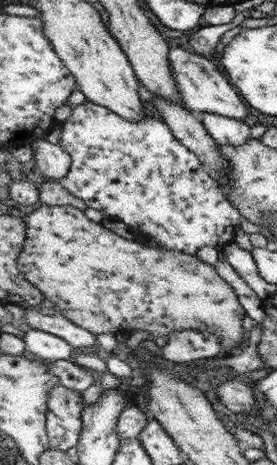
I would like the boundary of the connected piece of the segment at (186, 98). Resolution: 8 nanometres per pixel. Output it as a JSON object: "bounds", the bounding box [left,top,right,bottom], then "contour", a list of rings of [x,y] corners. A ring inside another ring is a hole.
{"bounds":[168,48,250,119],"contour":[[[170,48],[168,60],[175,78],[176,86],[183,100],[183,104],[193,110],[195,114],[224,115],[233,119],[245,119],[250,111],[245,107],[245,102],[233,89],[233,84],[227,80],[221,71],[205,56],[189,52],[183,48]]]}

